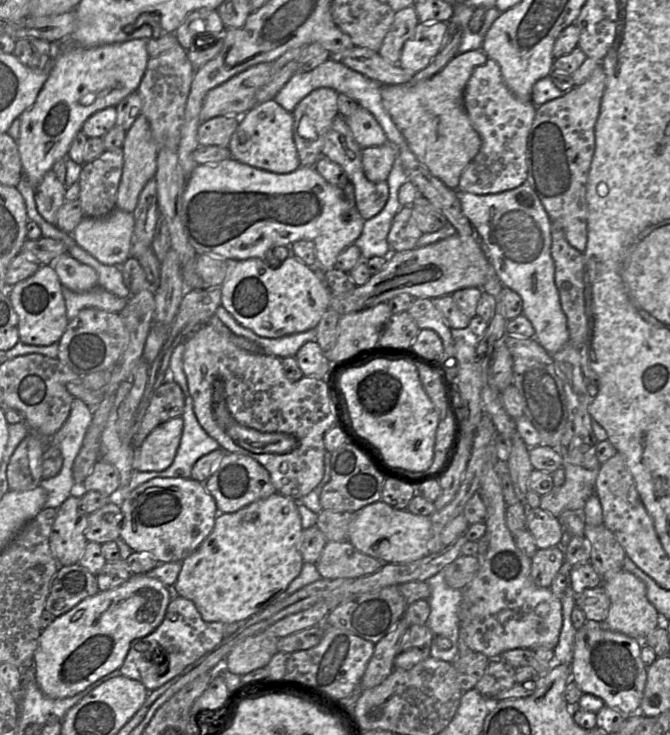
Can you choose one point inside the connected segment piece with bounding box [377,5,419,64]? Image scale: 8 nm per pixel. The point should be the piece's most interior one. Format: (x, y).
(405, 20)

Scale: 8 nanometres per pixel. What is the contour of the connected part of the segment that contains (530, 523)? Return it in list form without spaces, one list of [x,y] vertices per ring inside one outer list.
[[[540,507],[528,509],[526,529],[532,534],[538,549],[559,546],[566,533],[558,518]]]

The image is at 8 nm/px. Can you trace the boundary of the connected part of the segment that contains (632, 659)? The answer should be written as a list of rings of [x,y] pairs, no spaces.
[[[587,620],[576,630],[571,663],[571,680],[583,693],[601,698],[605,705],[625,716],[640,713],[647,681],[647,668],[641,659],[642,641],[603,629],[601,623]]]

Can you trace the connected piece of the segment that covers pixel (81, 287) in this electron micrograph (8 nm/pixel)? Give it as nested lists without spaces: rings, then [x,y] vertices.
[[[68,253],[55,258],[49,265],[57,273],[62,286],[73,292],[80,293],[99,287],[97,272]]]

